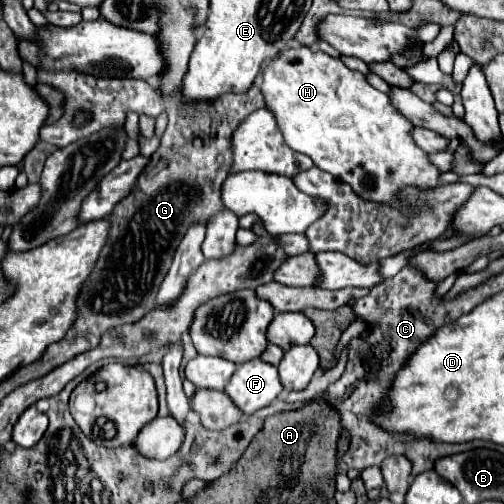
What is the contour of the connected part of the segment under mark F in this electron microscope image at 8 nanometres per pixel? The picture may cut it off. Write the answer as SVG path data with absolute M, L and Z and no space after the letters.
M252 359L236 367L236 373L224 391L244 415L252 415L270 405L282 393L282 383L276 367L260 359Z

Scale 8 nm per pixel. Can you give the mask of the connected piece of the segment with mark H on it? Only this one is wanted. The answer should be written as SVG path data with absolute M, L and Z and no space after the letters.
M298 45L284 49L280 55L266 61L262 65L260 79L260 91L264 95L266 107L276 117L288 147L312 157L314 165L322 171L328 171L336 179L350 183L360 197L378 203L400 205L396 201L400 187L430 189L438 185L438 169L410 137L412 123L390 105L386 93L374 89L362 73L348 69L340 59L306 45Z

